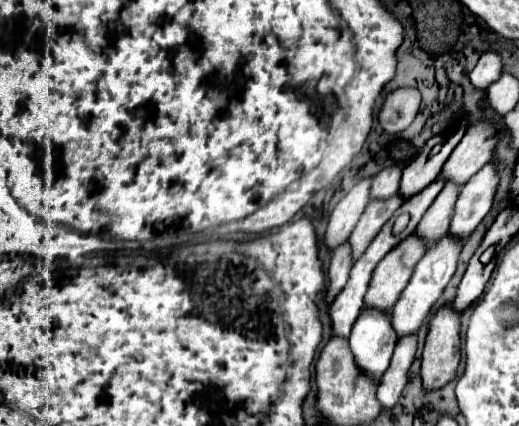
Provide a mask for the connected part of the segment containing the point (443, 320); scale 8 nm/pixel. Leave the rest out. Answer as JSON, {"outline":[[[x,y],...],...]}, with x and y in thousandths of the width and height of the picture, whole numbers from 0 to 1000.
{"outline":[[[865,707],[850,716],[827,754],[811,852],[811,885],[823,918],[846,913],[877,885],[884,857],[884,744],[873,707]]]}

